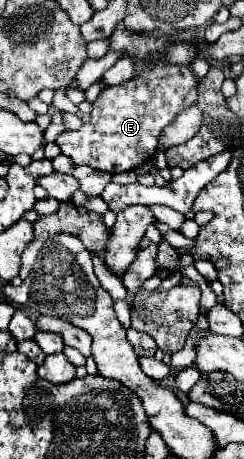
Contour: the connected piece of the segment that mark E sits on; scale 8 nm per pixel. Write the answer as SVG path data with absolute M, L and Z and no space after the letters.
M154 63L150 71L138 73L136 79L104 87L92 103L90 123L84 123L78 131L64 131L56 143L62 153L78 165L88 165L112 175L132 171L154 157L162 129L172 123L184 107L196 103L196 85L198 79L190 67Z

